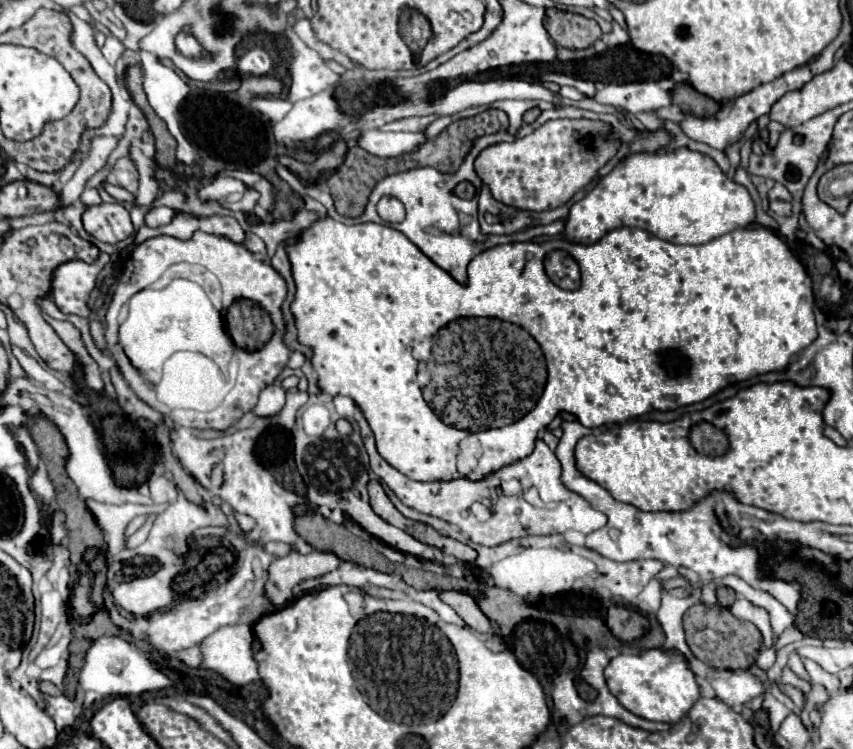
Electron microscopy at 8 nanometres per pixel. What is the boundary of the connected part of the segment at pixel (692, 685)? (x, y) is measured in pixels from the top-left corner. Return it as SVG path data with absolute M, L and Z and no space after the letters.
M652 648L640 654L620 654L604 670L610 692L636 716L654 722L678 722L700 698L700 686L686 658L674 650Z

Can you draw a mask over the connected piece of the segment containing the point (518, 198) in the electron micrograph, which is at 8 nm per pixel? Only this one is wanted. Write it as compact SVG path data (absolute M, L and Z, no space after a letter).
M550 120L542 124L538 130L534 130L530 136L518 138L514 142L500 142L484 148L474 164L476 174L480 180L490 188L494 200L520 208L530 212L542 212L552 210L562 204L566 204L578 190L582 190L590 180L596 176L596 172L612 158L616 156L621 142L618 138L610 136L612 126L600 120Z

